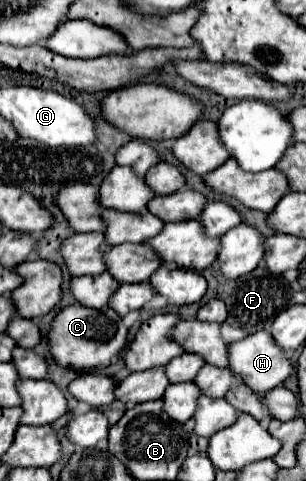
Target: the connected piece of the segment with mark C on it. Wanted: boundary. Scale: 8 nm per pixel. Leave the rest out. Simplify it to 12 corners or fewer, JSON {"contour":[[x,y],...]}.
{"contour":[[80,303],[48,333],[58,365],[102,371],[128,345],[122,317]]}

